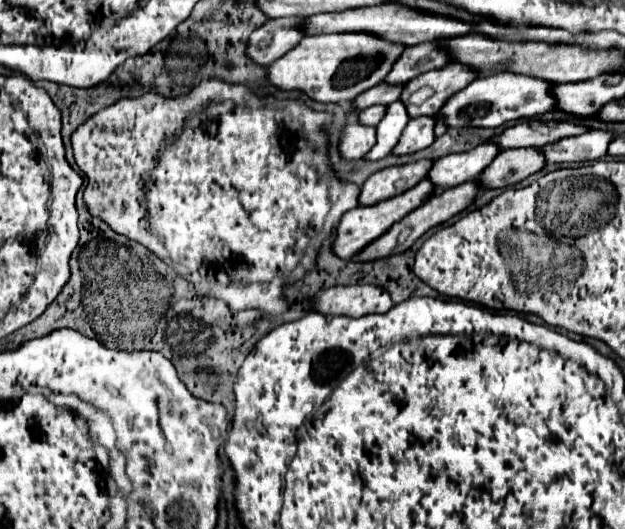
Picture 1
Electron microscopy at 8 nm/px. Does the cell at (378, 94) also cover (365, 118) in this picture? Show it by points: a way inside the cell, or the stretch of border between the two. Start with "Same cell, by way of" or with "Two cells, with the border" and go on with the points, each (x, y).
Two cells, with the border (360, 111), (365, 110), (370, 106), (375, 106), (376, 104), (383, 104), (387, 107)

